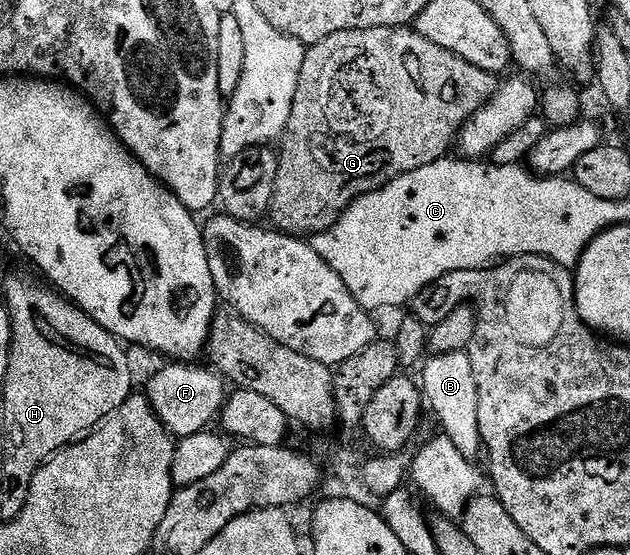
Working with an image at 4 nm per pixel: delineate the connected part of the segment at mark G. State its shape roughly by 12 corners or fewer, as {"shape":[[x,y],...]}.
{"shape":[[410,26],[309,45],[268,220],[327,232],[499,91]]}

